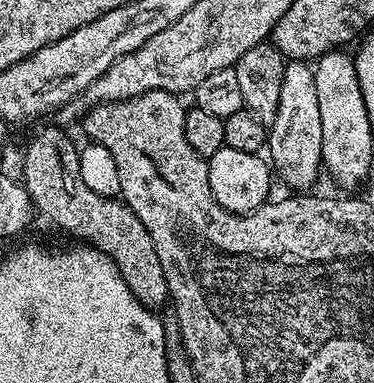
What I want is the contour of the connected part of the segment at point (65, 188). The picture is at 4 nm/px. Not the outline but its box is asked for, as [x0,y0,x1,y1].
[19,128,169,309]

